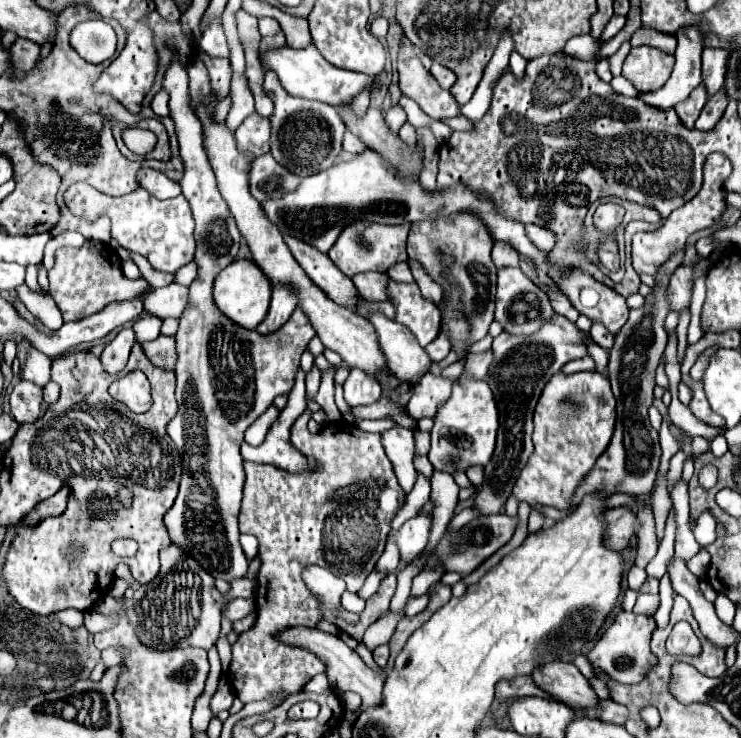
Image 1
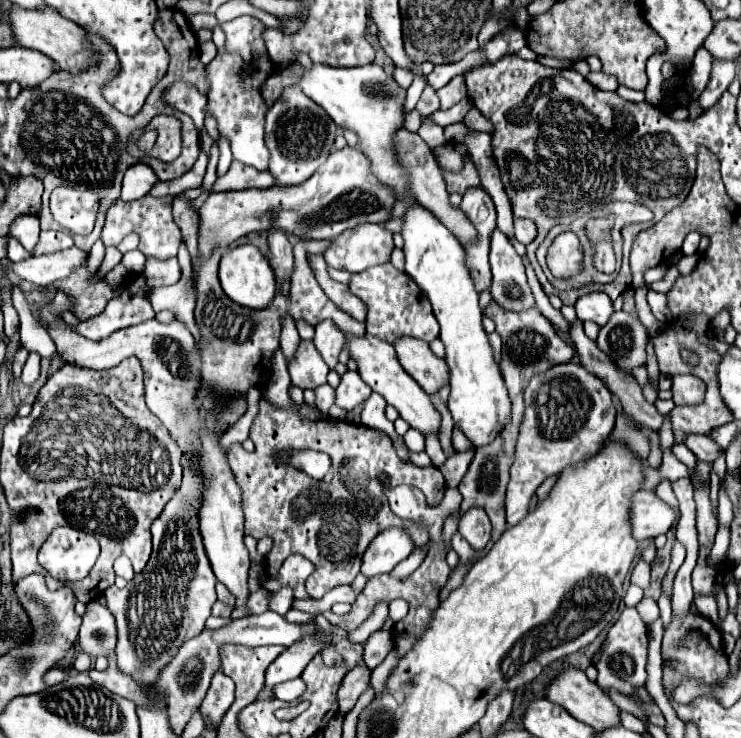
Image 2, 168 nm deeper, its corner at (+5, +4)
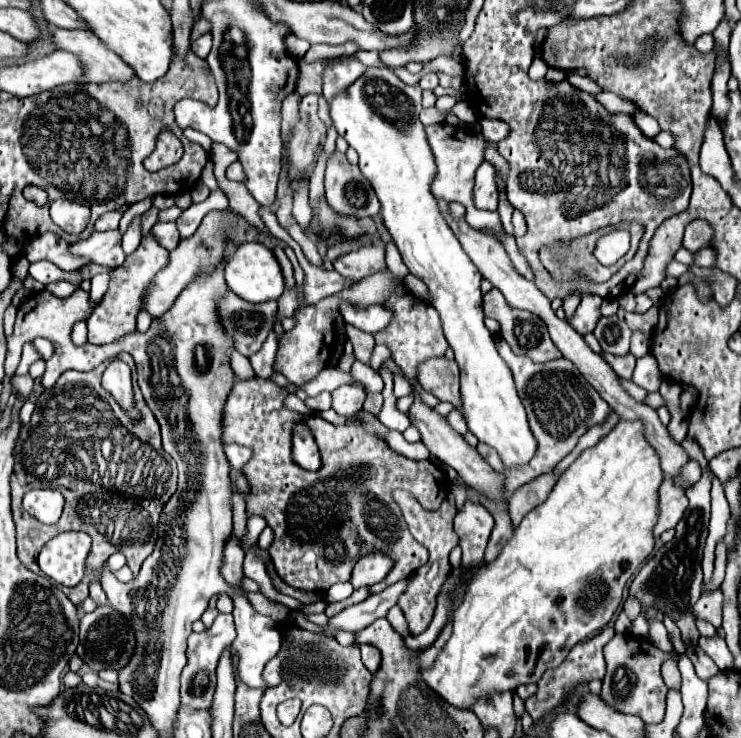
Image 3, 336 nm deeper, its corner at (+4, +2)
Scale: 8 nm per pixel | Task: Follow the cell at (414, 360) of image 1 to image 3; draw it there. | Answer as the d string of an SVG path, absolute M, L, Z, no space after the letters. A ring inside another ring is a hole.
M429 358L417 366L417 382L425 392L437 396L441 402L451 402L455 408L461 406L459 398L459 366L455 360Z

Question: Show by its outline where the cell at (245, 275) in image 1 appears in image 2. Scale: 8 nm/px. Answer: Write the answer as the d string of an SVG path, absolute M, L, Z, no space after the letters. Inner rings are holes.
M244 244L244 246L236 246L232 250L226 250L222 254L218 274L220 274L220 284L222 284L222 290L226 292L226 296L240 306L260 310L260 308L268 306L276 296L278 284L276 284L274 270L268 264L266 256L254 244Z

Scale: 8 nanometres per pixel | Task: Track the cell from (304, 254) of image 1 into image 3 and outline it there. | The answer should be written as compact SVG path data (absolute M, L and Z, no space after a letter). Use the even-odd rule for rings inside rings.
M341 302L339 312L347 324L369 334L383 330L389 324L389 318L393 318L393 314L379 304L363 308L363 306L353 306L351 302Z

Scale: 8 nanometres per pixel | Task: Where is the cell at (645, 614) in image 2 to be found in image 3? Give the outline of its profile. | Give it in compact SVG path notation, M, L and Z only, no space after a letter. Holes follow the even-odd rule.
M655 616L649 618L649 640L661 648L663 652L669 652L671 650L671 644L669 644L669 638L667 638L667 628L663 626L661 620L657 620Z

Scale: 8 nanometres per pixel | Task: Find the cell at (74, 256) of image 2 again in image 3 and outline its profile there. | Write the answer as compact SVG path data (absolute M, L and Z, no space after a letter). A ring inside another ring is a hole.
M109 230L109 232L95 232L91 238L71 244L69 252L73 256L87 258L93 264L101 264L107 268L117 268L123 264L125 254L121 250L121 234L119 230Z

